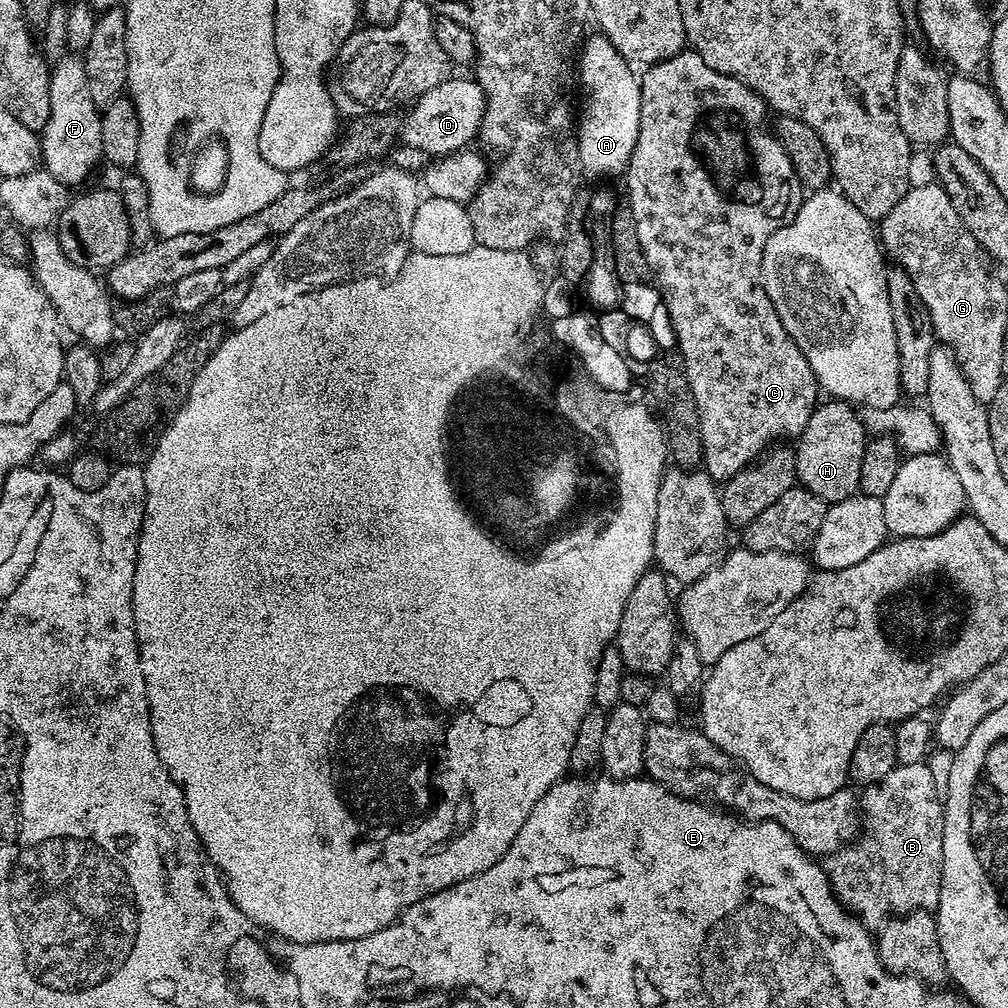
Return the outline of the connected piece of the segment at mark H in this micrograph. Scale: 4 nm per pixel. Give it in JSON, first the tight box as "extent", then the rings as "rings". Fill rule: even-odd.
{"extent":[794,398,866,504],"rings":[[[828,398],[817,403],[816,409],[810,414],[810,422],[806,422],[806,430],[795,441],[794,451],[797,462],[797,476],[799,487],[804,488],[810,494],[822,498],[825,504],[837,504],[846,498],[857,495],[860,492],[860,475],[862,474],[862,454],[866,447],[866,429],[864,421],[858,415],[853,405]]]}

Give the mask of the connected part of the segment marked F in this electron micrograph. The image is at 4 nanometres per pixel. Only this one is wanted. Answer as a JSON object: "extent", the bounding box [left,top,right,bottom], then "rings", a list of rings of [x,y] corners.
{"extent":[40,54,104,186],"rings":[[[69,54],[51,69],[48,77],[50,82],[50,118],[42,129],[40,151],[42,164],[46,171],[58,183],[67,186],[80,184],[96,168],[96,163],[101,163],[104,151],[102,150],[102,122],[100,121],[101,109],[94,102],[90,90],[90,78],[86,78],[86,66],[79,55]]]}

